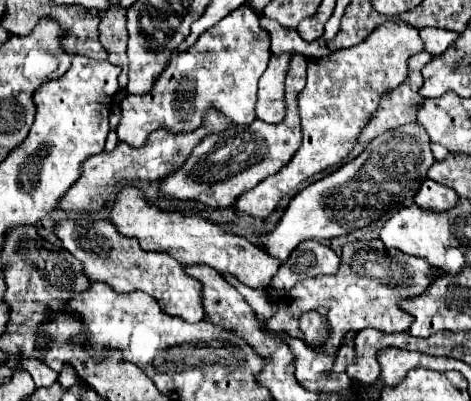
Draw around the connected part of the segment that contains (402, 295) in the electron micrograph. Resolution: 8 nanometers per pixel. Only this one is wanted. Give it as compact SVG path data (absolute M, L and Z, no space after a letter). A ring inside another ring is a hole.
M355 249L345 263L339 265L335 275L319 275L313 279L305 279L297 283L285 301L279 303L279 311L265 323L265 329L273 335L289 333L291 337L301 337L299 333L299 313L327 307L327 319L331 327L331 337L325 343L325 353L335 353L341 345L341 339L347 331L361 331L365 327L373 327L385 333L407 331L411 325L411 315L407 315L399 303L403 299L411 299L427 291L427 287L439 277L439 271L419 259L415 255L407 255L403 251L391 249ZM431 271L431 275L429 275Z

